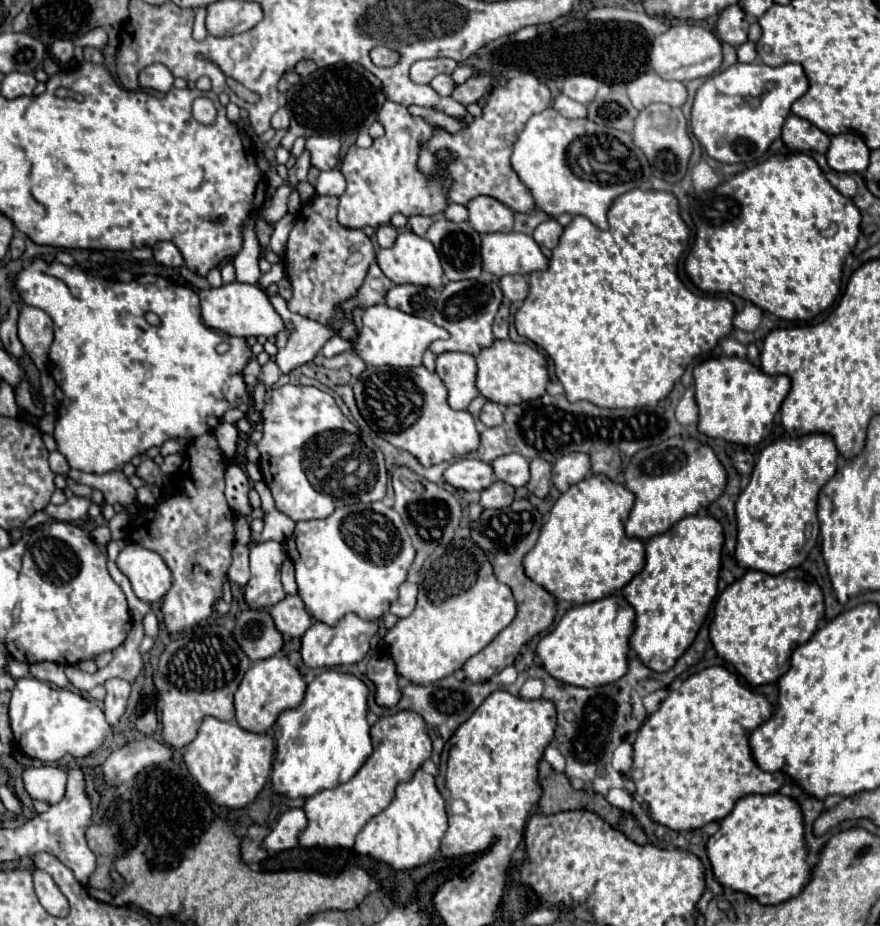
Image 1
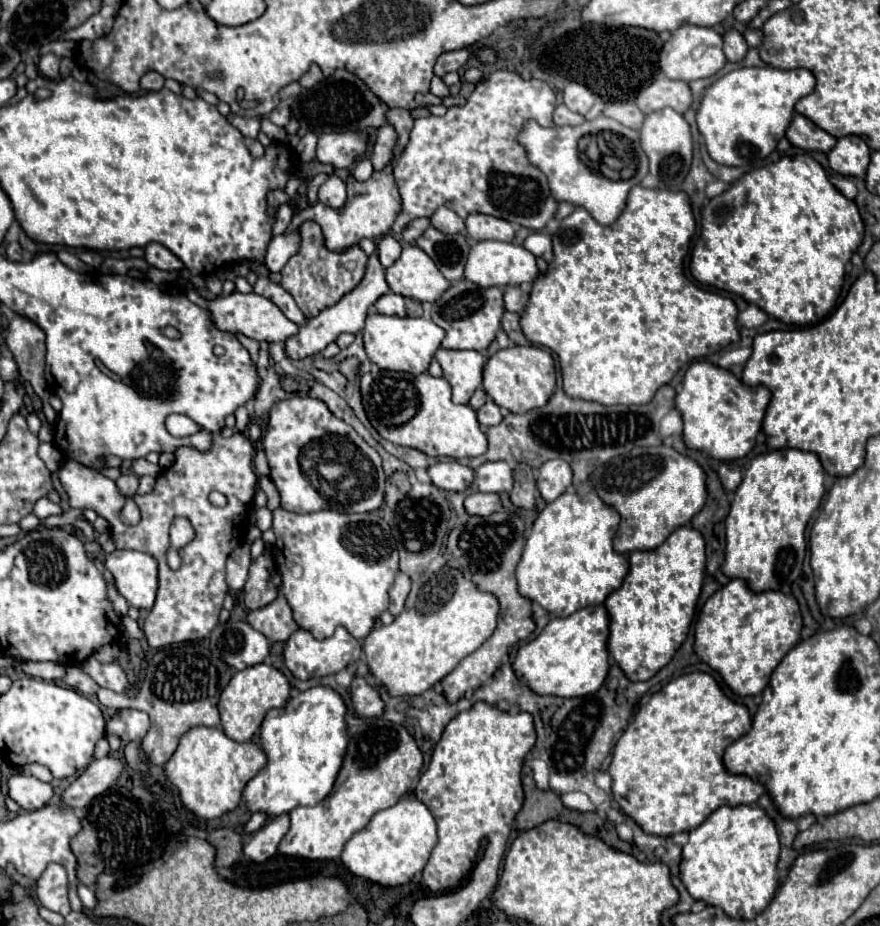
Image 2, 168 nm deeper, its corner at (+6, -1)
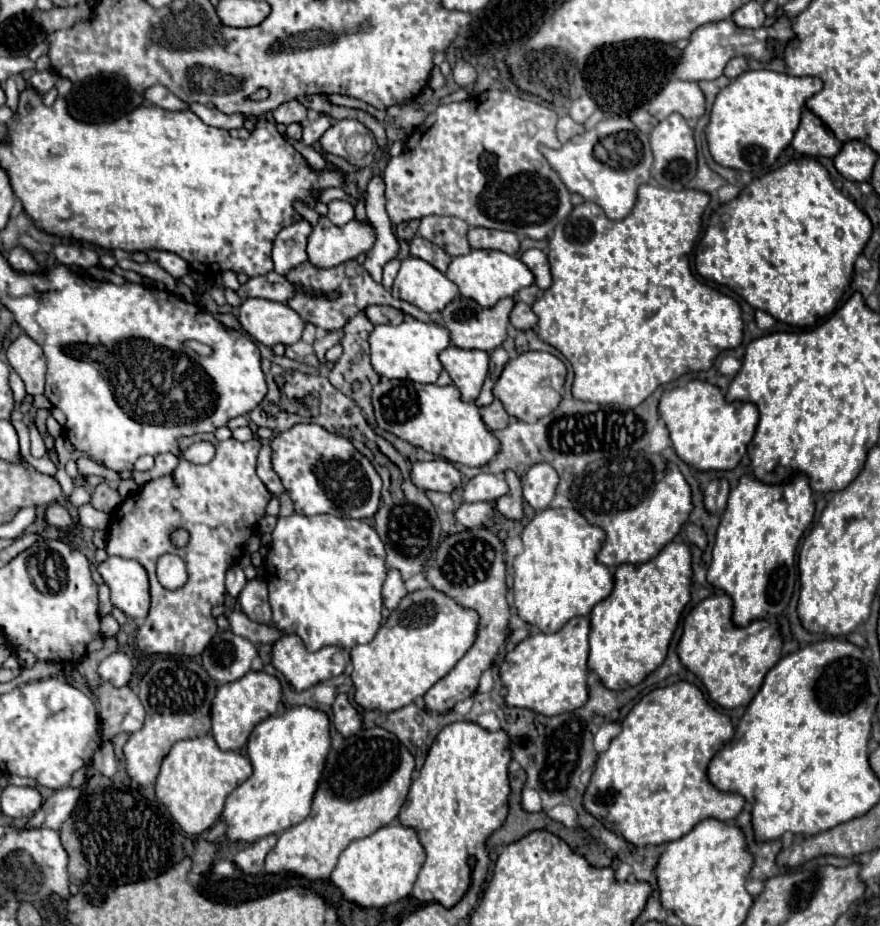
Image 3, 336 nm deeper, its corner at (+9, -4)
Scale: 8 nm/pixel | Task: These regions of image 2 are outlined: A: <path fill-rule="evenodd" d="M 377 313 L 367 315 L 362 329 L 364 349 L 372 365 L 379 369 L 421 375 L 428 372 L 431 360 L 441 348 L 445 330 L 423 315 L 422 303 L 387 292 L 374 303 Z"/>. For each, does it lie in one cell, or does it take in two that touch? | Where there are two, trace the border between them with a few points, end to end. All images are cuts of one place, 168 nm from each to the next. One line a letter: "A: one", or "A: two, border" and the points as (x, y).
A: two, border (377, 313), (402, 317), (422, 316)

